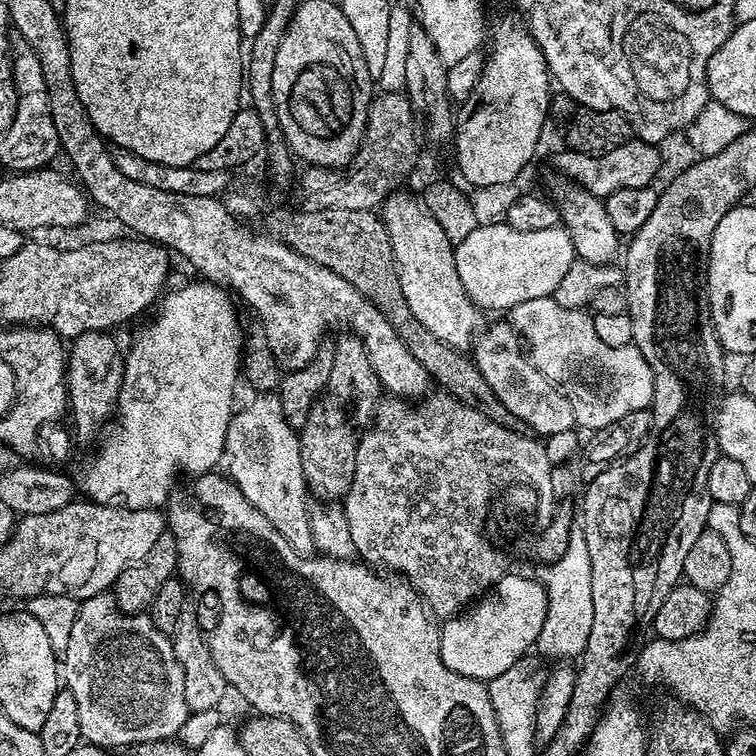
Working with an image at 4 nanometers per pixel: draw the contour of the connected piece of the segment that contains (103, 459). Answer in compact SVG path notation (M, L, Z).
M199 282L200 284L184 284L165 295L159 301L155 309L156 317L145 326L140 332L140 337L132 344L132 349L127 349L124 362L124 377L120 387L120 397L116 403L114 413L114 423L110 431L103 437L104 449L89 462L81 474L78 476L78 488L85 492L87 499L94 504L120 505L126 508L160 508L168 500L168 495L172 492L172 487L176 484L180 472L185 472L188 478L199 478L205 474L211 473L212 468L217 463L221 463L224 455L224 443L226 442L226 430L232 421L234 405L236 400L236 379L239 381L242 376L242 349L246 344L246 336L242 331L240 333L240 320L236 317L236 308L232 305L233 297L230 295L227 287L221 286L215 282Z

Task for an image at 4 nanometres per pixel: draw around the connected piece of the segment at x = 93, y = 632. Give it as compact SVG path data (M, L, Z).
M111 591L79 601L74 630L70 630L70 646L62 653L62 680L67 692L74 694L74 702L78 702L81 741L95 744L97 748L127 750L133 744L173 739L190 715L182 666L172 649L169 633L158 630L151 615L123 613Z

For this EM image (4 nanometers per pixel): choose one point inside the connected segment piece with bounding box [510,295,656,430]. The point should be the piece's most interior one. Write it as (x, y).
(604, 384)

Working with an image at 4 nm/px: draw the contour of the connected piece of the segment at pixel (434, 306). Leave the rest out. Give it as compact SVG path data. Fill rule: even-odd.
M403 190L391 192L384 199L382 219L390 234L398 282L402 282L402 295L414 318L418 318L418 322L422 322L422 326L426 326L426 330L430 330L434 338L446 342L446 346L471 349L481 331L482 312L466 294L462 278L458 278L454 243L446 236L438 219L428 212L419 195L411 196Z

